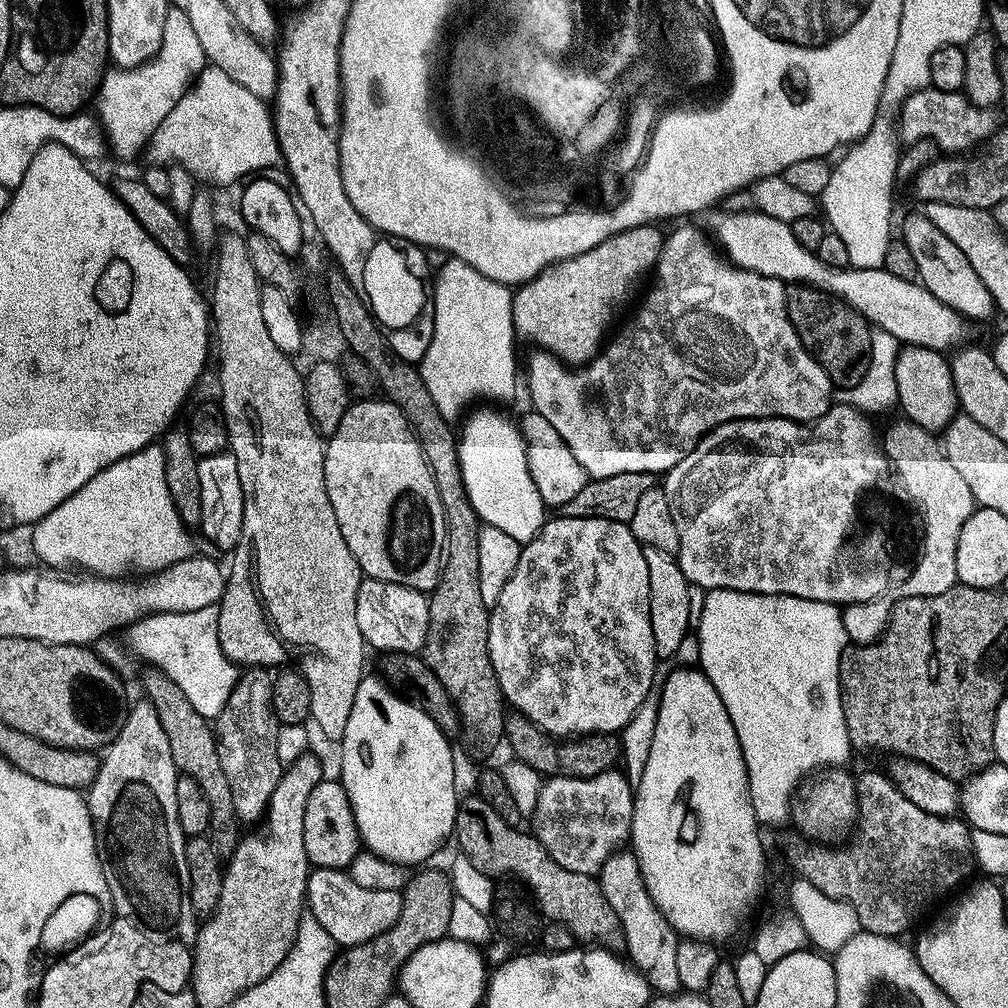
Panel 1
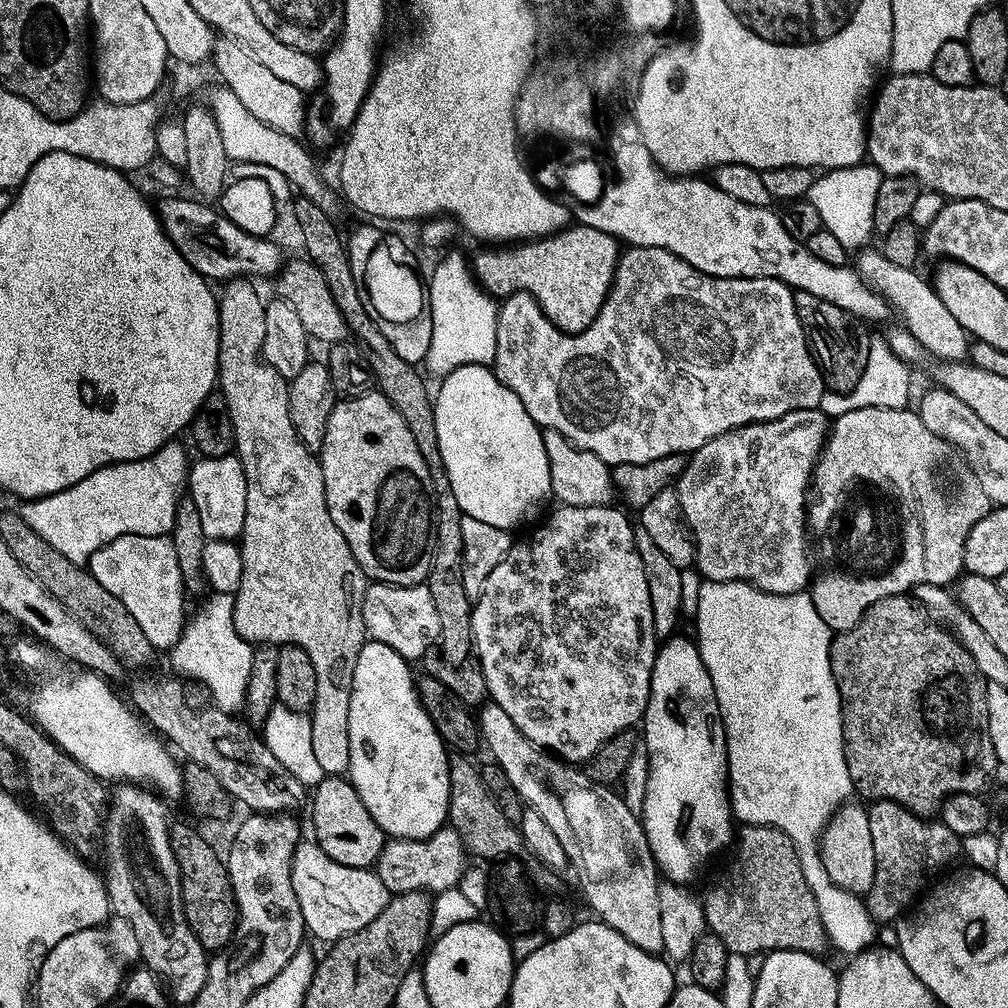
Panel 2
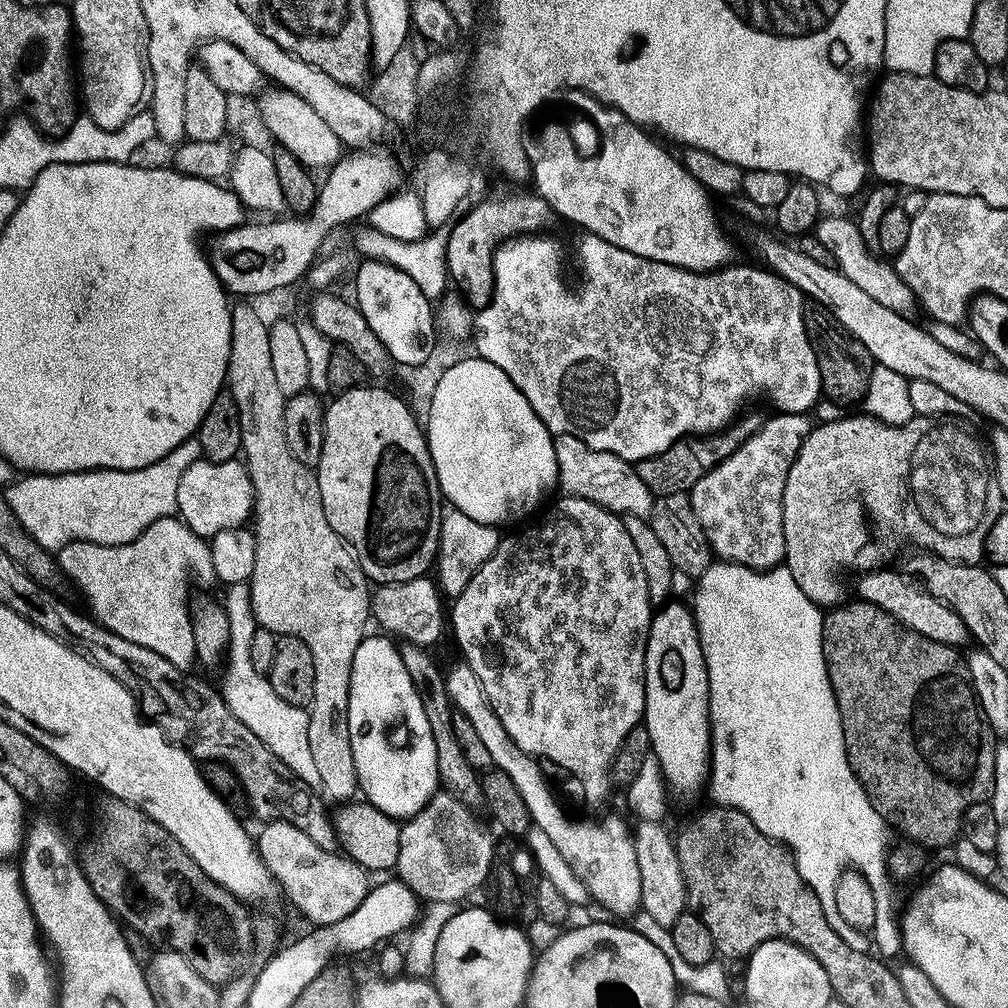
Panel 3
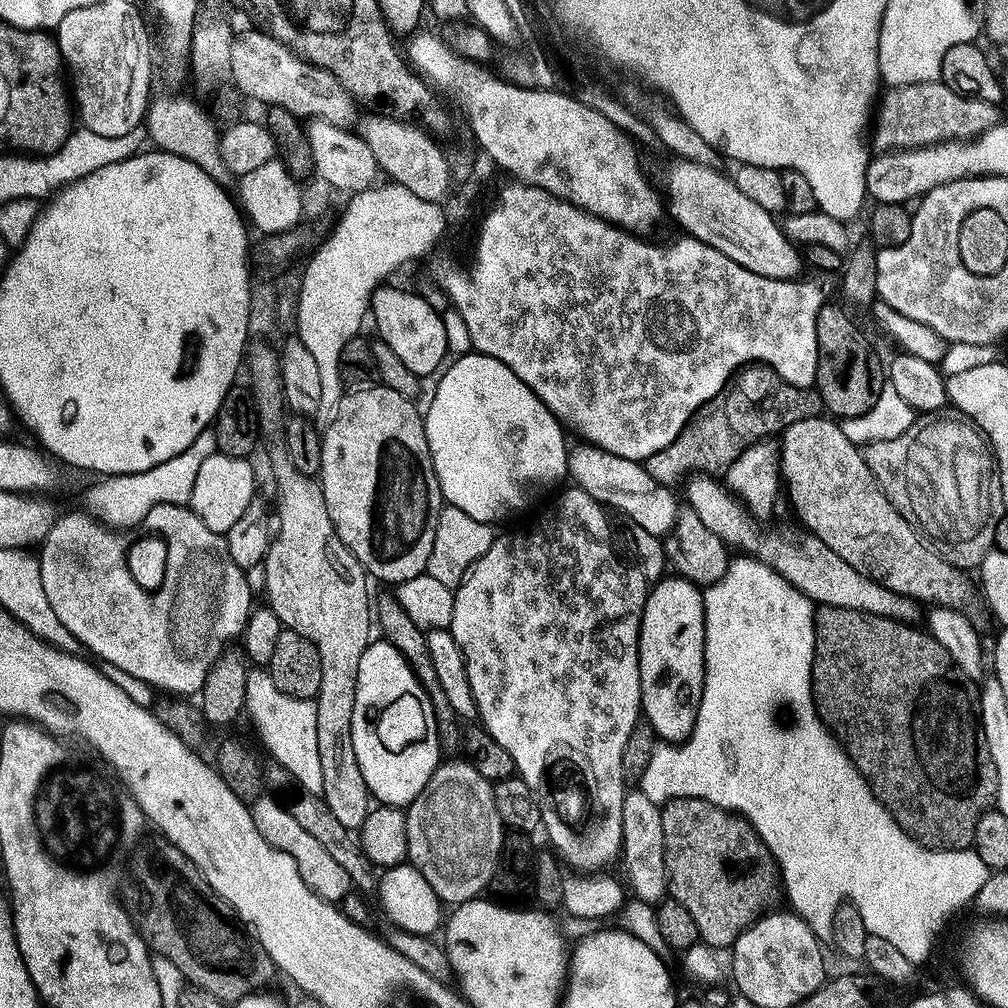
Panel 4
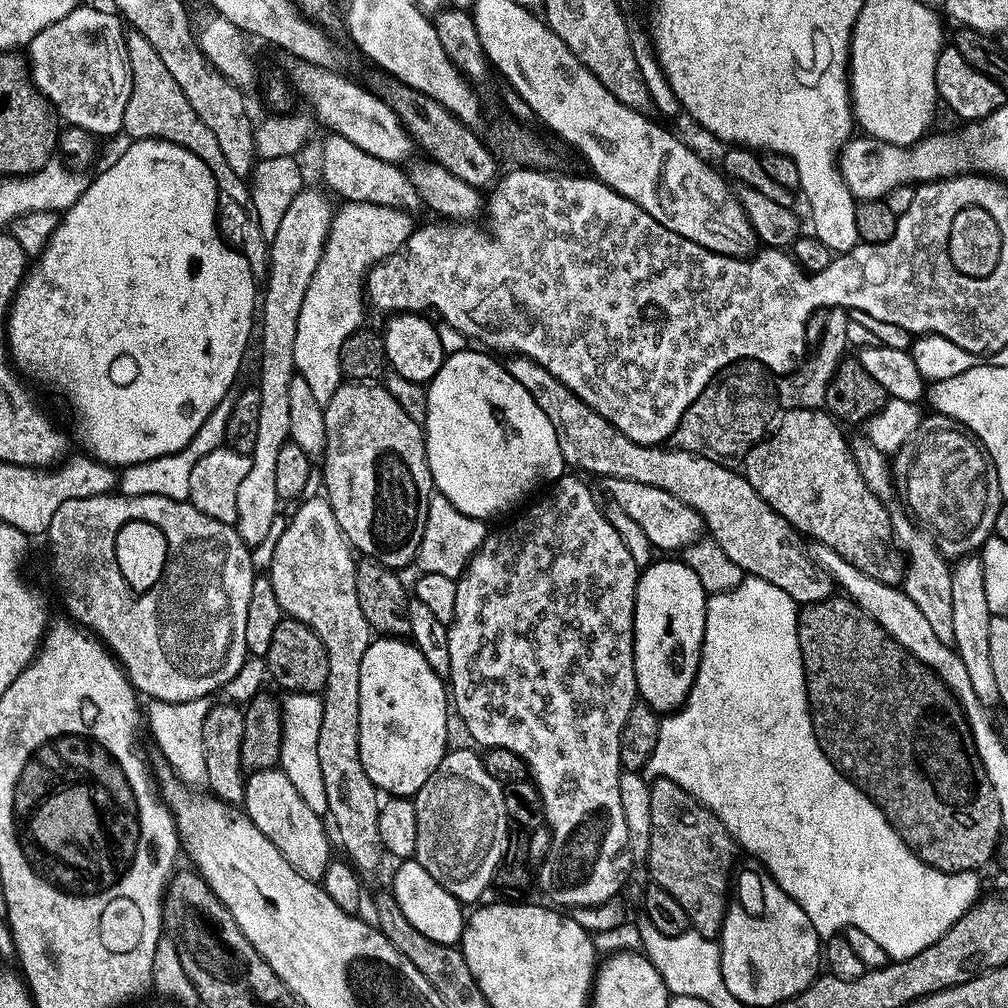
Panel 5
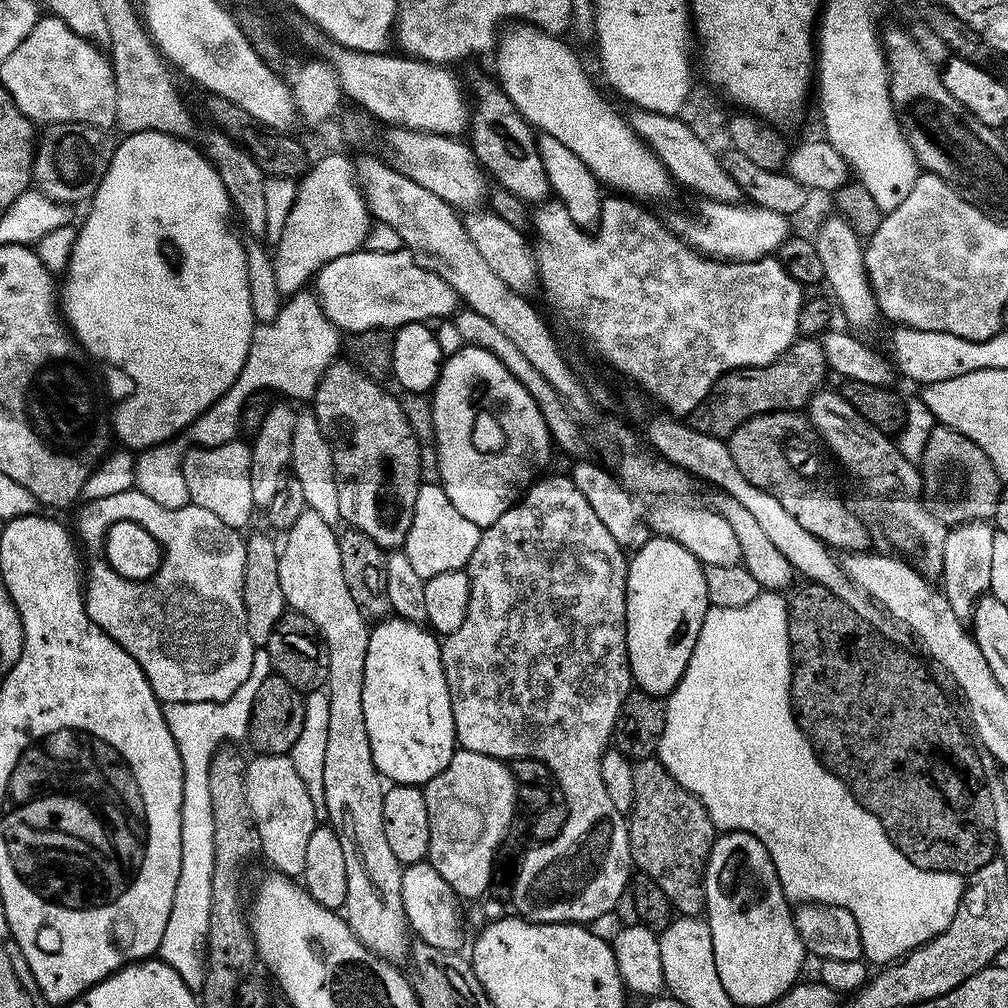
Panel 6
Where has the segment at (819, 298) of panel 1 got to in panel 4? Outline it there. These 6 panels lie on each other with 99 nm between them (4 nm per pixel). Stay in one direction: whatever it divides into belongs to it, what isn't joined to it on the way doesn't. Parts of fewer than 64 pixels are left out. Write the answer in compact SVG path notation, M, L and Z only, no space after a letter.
M825 303L816 311L816 350L818 362L814 388L820 393L821 405L836 418L852 419L866 414L877 396L877 389L872 388L868 352L856 337L851 322L832 304Z

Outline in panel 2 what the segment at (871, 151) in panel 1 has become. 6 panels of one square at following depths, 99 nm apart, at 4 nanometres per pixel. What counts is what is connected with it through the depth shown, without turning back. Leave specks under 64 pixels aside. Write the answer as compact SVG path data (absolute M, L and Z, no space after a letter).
M861 162L853 168L834 168L813 179L806 199L821 215L823 228L830 230L844 248L863 249L867 245L864 243L873 238L874 202L881 179L882 173L871 162Z

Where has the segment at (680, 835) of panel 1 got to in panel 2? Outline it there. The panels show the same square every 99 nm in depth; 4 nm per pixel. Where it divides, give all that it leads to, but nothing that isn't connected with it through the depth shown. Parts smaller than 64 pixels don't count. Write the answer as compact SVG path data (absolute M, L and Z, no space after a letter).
M673 634L657 647L656 657L654 658L654 670L652 671L652 681L650 682L650 698L648 699L648 705L644 711L642 721L642 729L643 728L644 736L642 732L642 744L646 749L648 758L648 781L646 782L646 790L644 791L644 810L642 813L646 838L649 840L649 848L652 851L657 869L659 869L663 875L665 872L665 874L668 875L665 877L667 877L671 883L687 885L689 883L688 880L695 878L696 871L698 871L719 848L726 847L725 849L727 849L734 840L734 828L732 832L734 813L730 799L730 789L728 787L728 747L726 746L726 738L724 737L724 717L720 714L718 698L714 694L714 682L702 662L699 650L696 649L695 639L688 637L687 640L686 637L680 636L680 634Z

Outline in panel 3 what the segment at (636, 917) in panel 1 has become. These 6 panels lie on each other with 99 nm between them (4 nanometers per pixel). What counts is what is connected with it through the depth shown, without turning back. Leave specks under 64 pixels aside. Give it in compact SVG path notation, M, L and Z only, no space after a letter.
M458 660L450 670L447 669L445 680L453 707L473 723L478 738L485 743L486 750L490 753L493 767L497 771L506 773L517 787L518 794L530 811L533 825L543 830L552 840L553 845L585 884L589 897L610 911L613 917L628 918L636 914L641 902L641 879L631 825L628 826L627 822L616 814L596 822L568 817L538 766L539 761L522 751L506 734L506 728L494 714L481 683L468 664Z

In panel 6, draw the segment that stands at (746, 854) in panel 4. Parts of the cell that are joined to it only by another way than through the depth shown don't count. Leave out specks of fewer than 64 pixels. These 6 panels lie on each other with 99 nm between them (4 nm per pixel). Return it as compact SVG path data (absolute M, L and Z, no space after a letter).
M658 758L635 761L632 765L634 776L634 802L627 817L628 845L632 851L632 863L639 871L645 872L666 894L673 909L682 916L700 916L704 912L704 868L712 843L718 835L717 825L713 824L703 802L692 792L686 791L666 770Z

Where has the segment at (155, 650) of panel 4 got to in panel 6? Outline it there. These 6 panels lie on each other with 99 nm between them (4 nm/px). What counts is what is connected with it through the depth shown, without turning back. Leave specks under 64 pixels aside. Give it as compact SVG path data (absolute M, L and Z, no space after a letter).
M135 490L123 492L122 494L109 494L107 498L94 498L81 503L76 510L76 528L74 527L74 532L81 545L99 545L104 537L108 535L110 526L114 526L118 522L134 522L138 526L142 526L142 530L146 530L159 542L161 550L158 570L147 580L127 580L124 576L119 576L108 565L107 560L103 558L97 558L89 568L87 565L82 587L84 590L84 609L90 619L107 636L114 638L114 642L118 642L118 646L122 646L122 650L126 650L126 654L130 654L130 658L134 658L134 662L138 662L138 666L142 666L142 670L146 674L157 700L164 704L169 704L170 702L222 702L226 698L230 698L230 694L234 694L234 690L238 690L238 686L242 686L242 682L246 682L246 678L250 678L250 666L254 666L254 654L256 653L250 634L246 630L246 610L244 609L245 537L237 529L226 526L226 522L222 522L222 518L217 518L216 515L210 514L210 510L202 510L202 506L191 502L181 508L158 506L158 502L154 502L154 498L146 498L146 494Z

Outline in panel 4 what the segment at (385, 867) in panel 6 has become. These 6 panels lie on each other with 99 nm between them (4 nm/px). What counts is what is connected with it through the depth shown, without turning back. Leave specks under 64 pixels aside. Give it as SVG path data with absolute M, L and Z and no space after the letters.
M276 446L272 452L272 476L276 479L276 496L280 499L276 512L274 508L274 520L280 525L277 528L275 525L274 539L269 543L268 557L262 565L264 588L268 591L266 604L274 614L278 614L284 628L294 630L302 634L302 638L314 642L318 658L322 658L322 686L315 699L318 710L318 755L322 761L322 798L326 806L330 806L330 814L334 814L342 826L358 830L366 822L370 811L370 793L366 778L362 778L362 770L358 770L358 758L354 758L352 715L358 686L358 662L370 643L368 631L374 628L370 596L368 600L370 580L350 549L336 537L319 483L313 477L299 473L280 446Z

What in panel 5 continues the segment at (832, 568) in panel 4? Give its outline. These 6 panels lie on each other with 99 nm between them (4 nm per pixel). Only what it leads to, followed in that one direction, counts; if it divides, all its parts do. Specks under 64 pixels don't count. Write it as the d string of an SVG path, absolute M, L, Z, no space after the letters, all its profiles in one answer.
M513 355L509 360L512 361L507 361L508 373L526 386L526 394L530 394L530 398L538 402L542 414L550 418L550 426L554 426L554 434L558 437L558 450L562 450L562 458L569 469L580 474L593 472L613 480L642 482L674 494L678 502L686 502L686 506L703 518L707 535L722 546L723 552L745 574L762 578L770 582L770 586L778 586L778 590L786 590L798 606L833 595L832 577L823 572L800 545L801 537L795 527L787 524L739 471L731 472L728 469L731 467L721 461L683 452L681 448L648 447L631 441L581 396L574 395L561 380L554 378L550 370L525 356Z

